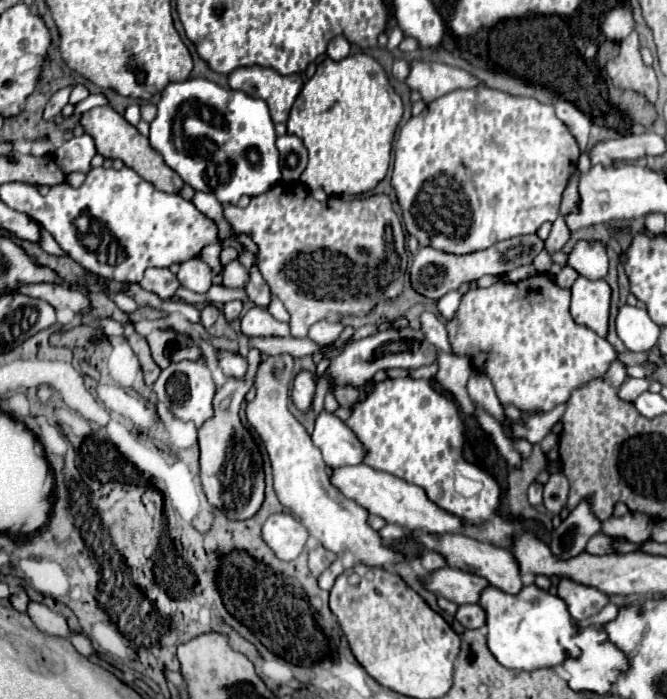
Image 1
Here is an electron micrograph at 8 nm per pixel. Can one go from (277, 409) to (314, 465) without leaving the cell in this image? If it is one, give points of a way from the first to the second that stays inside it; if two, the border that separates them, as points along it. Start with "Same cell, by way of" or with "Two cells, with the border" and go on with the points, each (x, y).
Same cell, by way of (303, 457)

